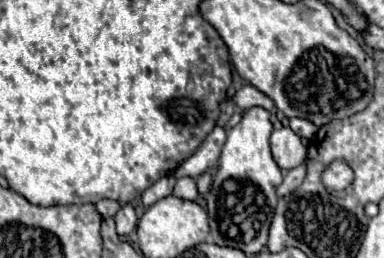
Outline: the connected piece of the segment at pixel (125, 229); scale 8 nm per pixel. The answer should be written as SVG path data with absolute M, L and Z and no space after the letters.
M132 205L120 207L114 221L116 221L116 233L118 235L130 235L136 229L136 221L138 221L136 213L134 213L134 207Z

